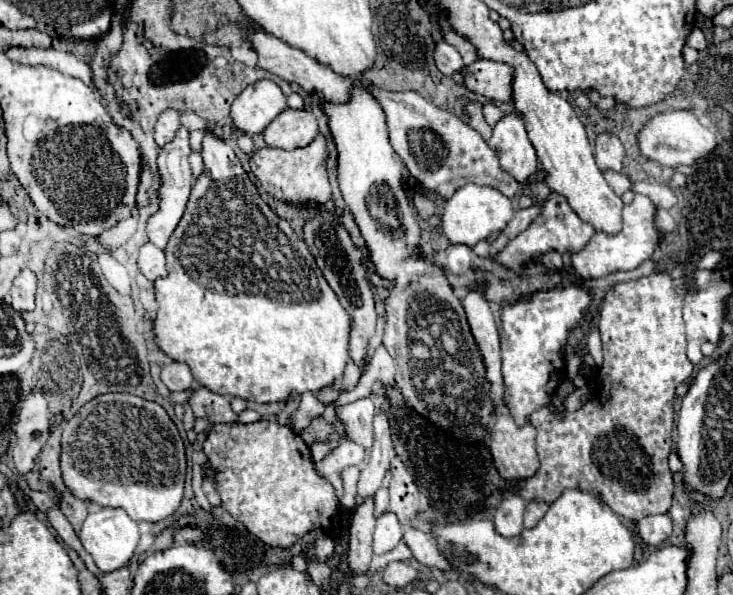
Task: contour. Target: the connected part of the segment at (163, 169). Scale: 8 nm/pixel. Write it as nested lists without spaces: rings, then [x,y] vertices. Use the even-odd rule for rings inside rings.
[[[180,127],[176,131],[176,137],[166,145],[162,147],[160,155],[158,155],[158,169],[160,169],[160,189],[158,189],[158,195],[160,195],[160,209],[158,213],[154,213],[148,221],[148,237],[150,241],[160,247],[160,249],[166,249],[166,243],[172,235],[172,231],[176,229],[184,209],[186,209],[186,203],[188,203],[188,197],[190,197],[190,187],[192,187],[192,173],[190,173],[190,163],[188,163],[188,157],[190,157],[192,149],[188,145],[188,129],[186,127]]]

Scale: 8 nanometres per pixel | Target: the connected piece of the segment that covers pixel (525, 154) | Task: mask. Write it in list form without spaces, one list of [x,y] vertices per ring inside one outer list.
[[[512,111],[504,115],[496,123],[488,145],[498,151],[500,163],[516,177],[516,181],[526,181],[532,173],[536,173],[538,157],[526,135],[522,113]]]

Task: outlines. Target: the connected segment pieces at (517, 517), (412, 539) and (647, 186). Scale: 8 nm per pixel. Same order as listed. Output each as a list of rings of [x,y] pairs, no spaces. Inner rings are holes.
[[[508,495],[508,497],[498,505],[498,509],[496,509],[496,513],[494,513],[494,527],[496,527],[496,531],[498,531],[502,537],[506,537],[506,539],[520,535],[522,529],[524,529],[524,527],[522,527],[524,509],[526,509],[526,505],[524,505],[522,497],[518,497],[518,495]]]
[[[408,529],[404,533],[404,541],[406,545],[412,549],[414,557],[424,563],[426,567],[436,567],[440,571],[450,571],[452,565],[450,561],[444,557],[444,553],[440,551],[436,539],[424,531],[418,531],[418,529]]]
[[[638,181],[634,183],[634,193],[642,193],[646,197],[650,197],[656,205],[660,205],[662,209],[672,209],[676,205],[676,193],[666,187],[666,185],[656,185],[656,183],[644,183],[644,181]]]

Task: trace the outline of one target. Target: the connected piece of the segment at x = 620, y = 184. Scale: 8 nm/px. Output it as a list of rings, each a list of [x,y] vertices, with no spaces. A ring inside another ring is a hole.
[[[604,171],[604,179],[606,179],[608,185],[614,189],[616,195],[622,195],[624,191],[632,189],[632,181],[630,181],[624,173],[618,173],[618,171]]]

